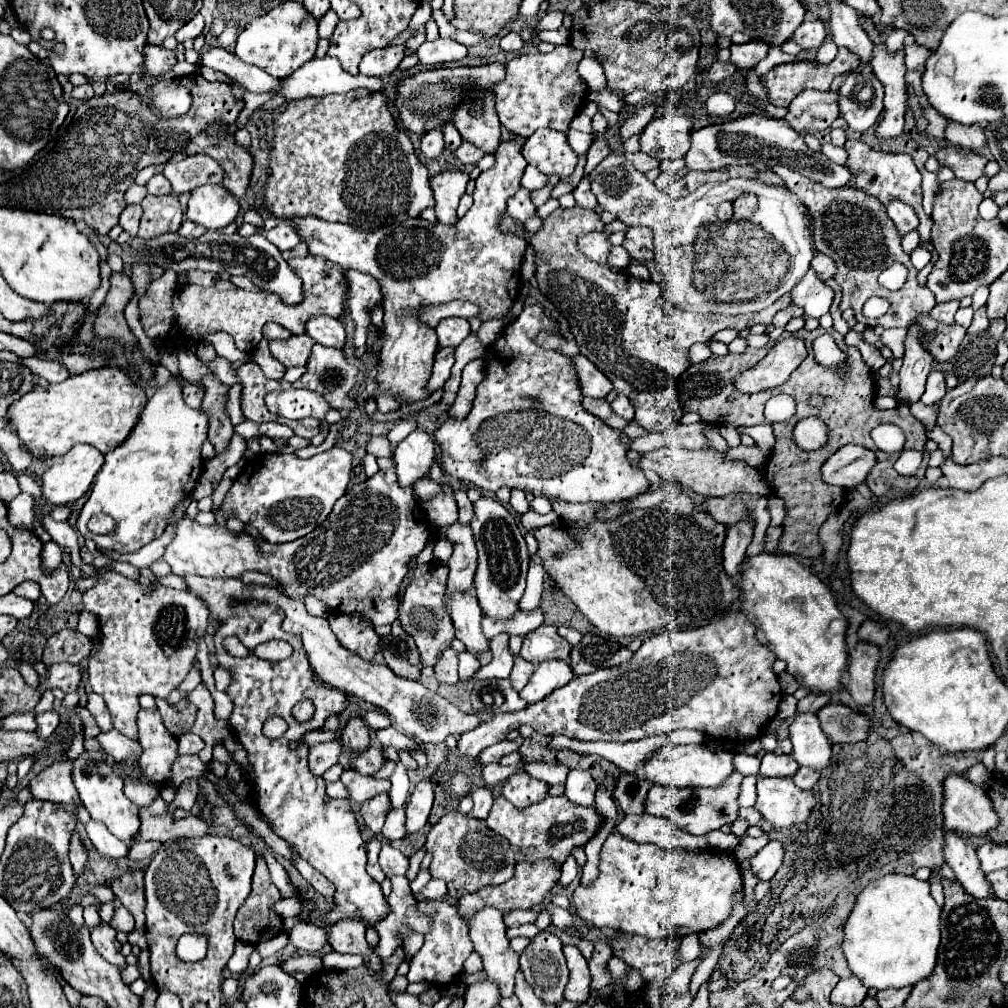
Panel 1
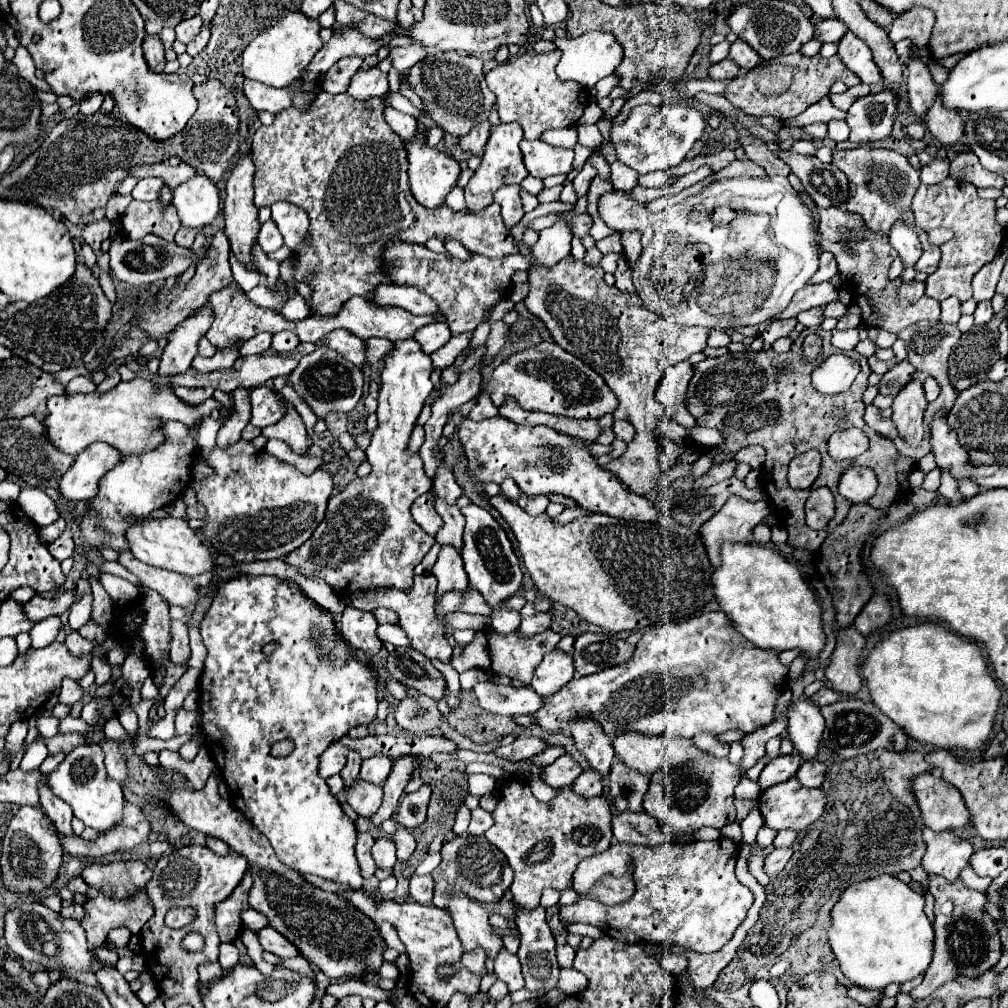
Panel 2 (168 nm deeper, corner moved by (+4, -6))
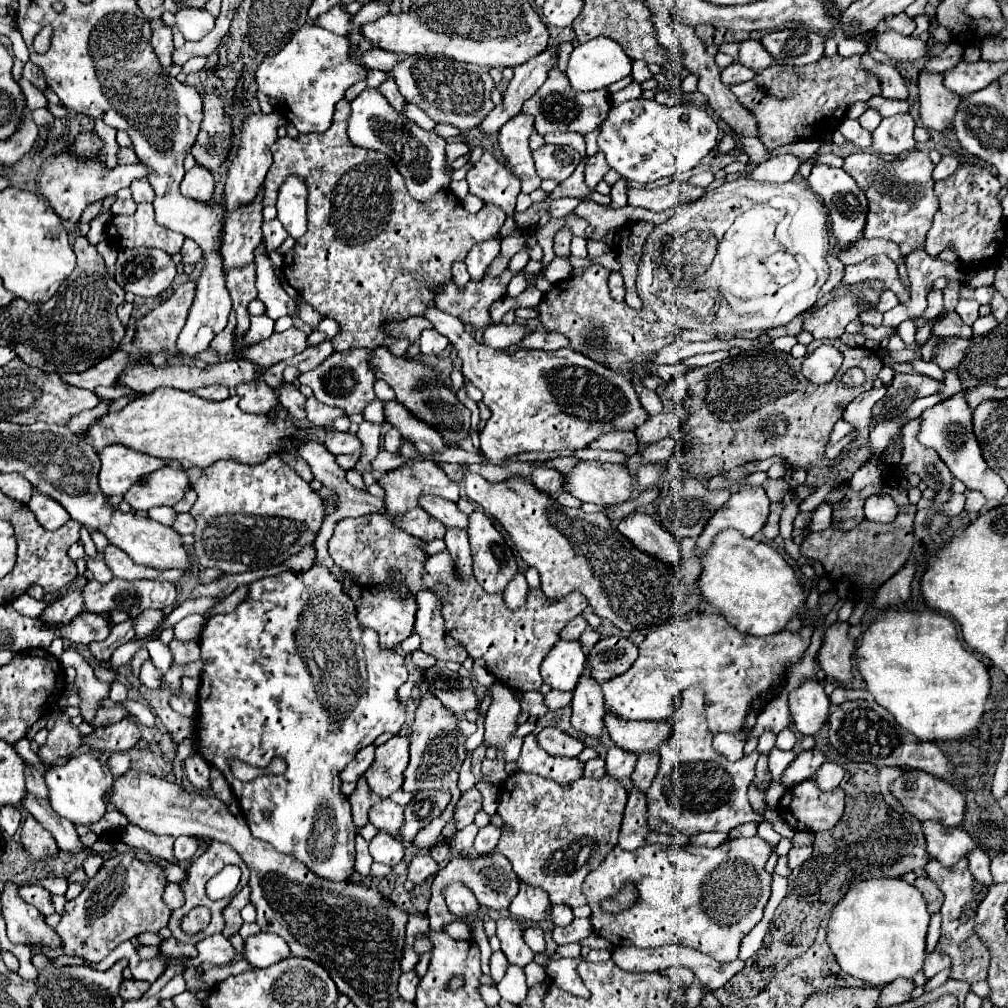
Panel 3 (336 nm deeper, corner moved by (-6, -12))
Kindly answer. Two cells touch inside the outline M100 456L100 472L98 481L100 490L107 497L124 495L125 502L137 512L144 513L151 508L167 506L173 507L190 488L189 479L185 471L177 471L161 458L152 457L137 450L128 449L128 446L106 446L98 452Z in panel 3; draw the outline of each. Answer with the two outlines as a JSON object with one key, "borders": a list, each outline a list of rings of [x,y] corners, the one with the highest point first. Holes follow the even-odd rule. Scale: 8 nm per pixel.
{"borders":[[[[123,445],[106,446],[98,454],[100,456],[98,481],[100,490],[107,497],[115,494],[125,495],[134,484],[145,480],[148,474],[168,464],[161,458],[139,453]]],[[[167,464],[160,470],[148,474],[145,480],[134,484],[124,495],[125,502],[137,512],[144,513],[151,508],[173,507],[190,488],[185,471],[177,471]]]]}

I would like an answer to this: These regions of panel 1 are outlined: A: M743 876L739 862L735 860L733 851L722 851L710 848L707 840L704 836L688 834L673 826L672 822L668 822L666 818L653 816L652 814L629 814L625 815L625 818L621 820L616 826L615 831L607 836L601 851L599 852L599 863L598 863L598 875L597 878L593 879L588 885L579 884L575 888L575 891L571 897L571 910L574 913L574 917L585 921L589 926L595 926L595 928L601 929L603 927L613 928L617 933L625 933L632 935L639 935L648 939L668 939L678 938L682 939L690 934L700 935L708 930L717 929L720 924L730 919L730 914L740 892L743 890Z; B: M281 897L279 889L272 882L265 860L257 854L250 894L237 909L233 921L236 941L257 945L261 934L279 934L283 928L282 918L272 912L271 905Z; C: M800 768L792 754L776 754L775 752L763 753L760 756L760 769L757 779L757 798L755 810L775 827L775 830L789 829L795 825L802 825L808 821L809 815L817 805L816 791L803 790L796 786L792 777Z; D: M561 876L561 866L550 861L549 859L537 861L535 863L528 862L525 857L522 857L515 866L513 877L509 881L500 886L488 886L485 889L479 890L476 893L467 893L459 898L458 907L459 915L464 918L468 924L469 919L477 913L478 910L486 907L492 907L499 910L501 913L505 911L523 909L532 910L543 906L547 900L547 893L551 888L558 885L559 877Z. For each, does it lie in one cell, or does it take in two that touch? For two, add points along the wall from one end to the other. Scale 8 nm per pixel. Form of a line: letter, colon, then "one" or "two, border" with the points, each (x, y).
A: two, border (615, 831), (634, 841), (654, 843), (667, 849), (682, 847), (698, 850), (708, 847)
B: one
C: two, border (759, 775), (775, 776), (791, 777)
D: one

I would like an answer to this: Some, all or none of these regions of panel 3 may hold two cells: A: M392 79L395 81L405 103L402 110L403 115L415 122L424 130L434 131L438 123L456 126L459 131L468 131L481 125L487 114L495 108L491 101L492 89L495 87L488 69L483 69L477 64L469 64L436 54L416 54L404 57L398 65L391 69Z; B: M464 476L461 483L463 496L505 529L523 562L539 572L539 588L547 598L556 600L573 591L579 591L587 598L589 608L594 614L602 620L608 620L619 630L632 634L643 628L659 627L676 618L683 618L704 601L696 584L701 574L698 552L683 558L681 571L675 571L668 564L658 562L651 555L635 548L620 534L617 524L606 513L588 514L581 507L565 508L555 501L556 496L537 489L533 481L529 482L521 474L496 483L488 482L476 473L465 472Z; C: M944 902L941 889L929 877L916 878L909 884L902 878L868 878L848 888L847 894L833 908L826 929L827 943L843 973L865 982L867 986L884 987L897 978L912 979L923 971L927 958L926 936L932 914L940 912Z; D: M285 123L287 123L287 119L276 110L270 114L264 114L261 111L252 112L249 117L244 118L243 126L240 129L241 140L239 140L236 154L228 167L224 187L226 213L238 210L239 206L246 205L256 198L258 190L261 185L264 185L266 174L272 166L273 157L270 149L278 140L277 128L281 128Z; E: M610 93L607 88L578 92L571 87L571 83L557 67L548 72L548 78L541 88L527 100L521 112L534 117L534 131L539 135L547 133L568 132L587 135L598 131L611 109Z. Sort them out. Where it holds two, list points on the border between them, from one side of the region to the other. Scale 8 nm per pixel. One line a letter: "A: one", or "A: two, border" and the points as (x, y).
A: two, border (405, 101), (411, 101), (416, 104), (437, 123)
B: one
C: two, border (913, 883), (922, 895), (926, 910), (930, 915)
D: one
E: one

